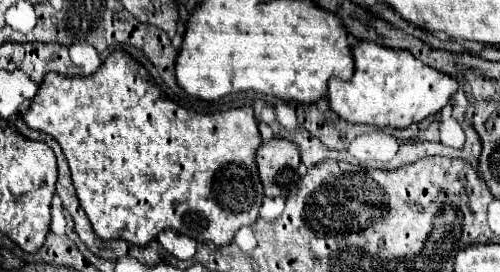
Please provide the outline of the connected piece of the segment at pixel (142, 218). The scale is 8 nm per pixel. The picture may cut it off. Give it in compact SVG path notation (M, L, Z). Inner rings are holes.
M114 50L104 62L102 66L90 74L90 76L62 76L56 72L50 72L44 76L36 96L32 98L30 108L24 112L24 122L40 132L46 132L50 136L56 138L56 142L62 146L64 156L68 158L70 164L70 172L72 172L72 182L76 188L76 196L80 200L82 210L86 212L88 220L92 222L94 232L100 238L118 238L118 240L126 240L130 244L136 246L146 246L148 242L152 242L162 230L166 228L174 228L180 234L186 234L198 242L214 242L216 246L226 246L232 242L236 230L240 230L242 226L252 226L258 218L258 210L262 206L262 196L264 196L264 188L258 176L258 166L256 166L256 150L262 144L260 132L258 132L258 122L254 116L254 110L250 106L244 108L232 108L226 112L214 112L214 114L196 114L190 112L182 106L178 106L174 100L166 98L160 90L160 86L154 82L154 78L148 74L148 70L138 64L130 54L126 54L124 50Z

